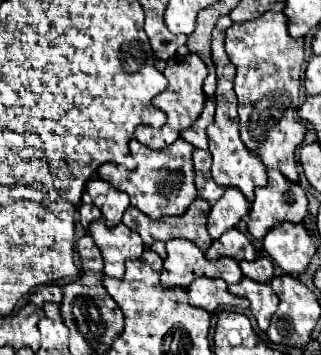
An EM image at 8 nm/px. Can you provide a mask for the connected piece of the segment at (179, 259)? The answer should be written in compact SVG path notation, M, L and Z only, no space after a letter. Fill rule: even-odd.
M171 239L165 243L167 259L163 261L161 285L167 289L181 287L187 289L197 277L221 277L225 283L233 285L243 279L239 265L233 259L205 259L203 251L187 239Z

